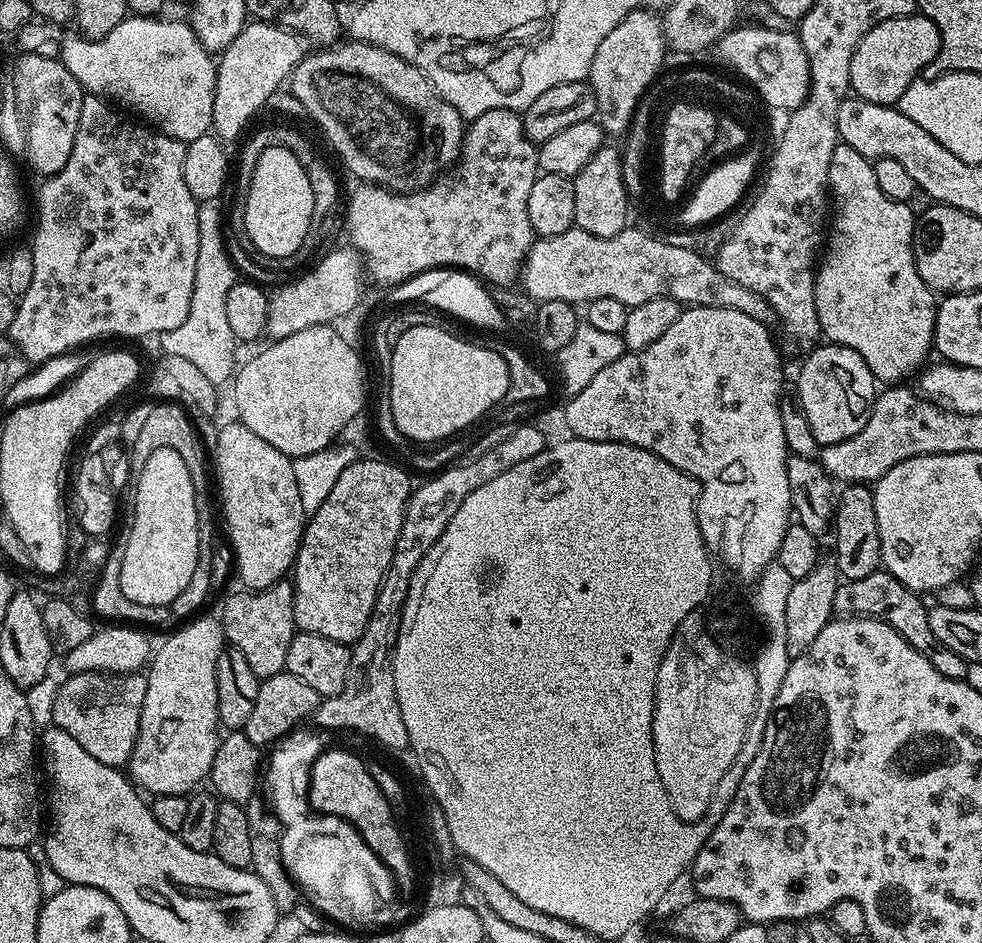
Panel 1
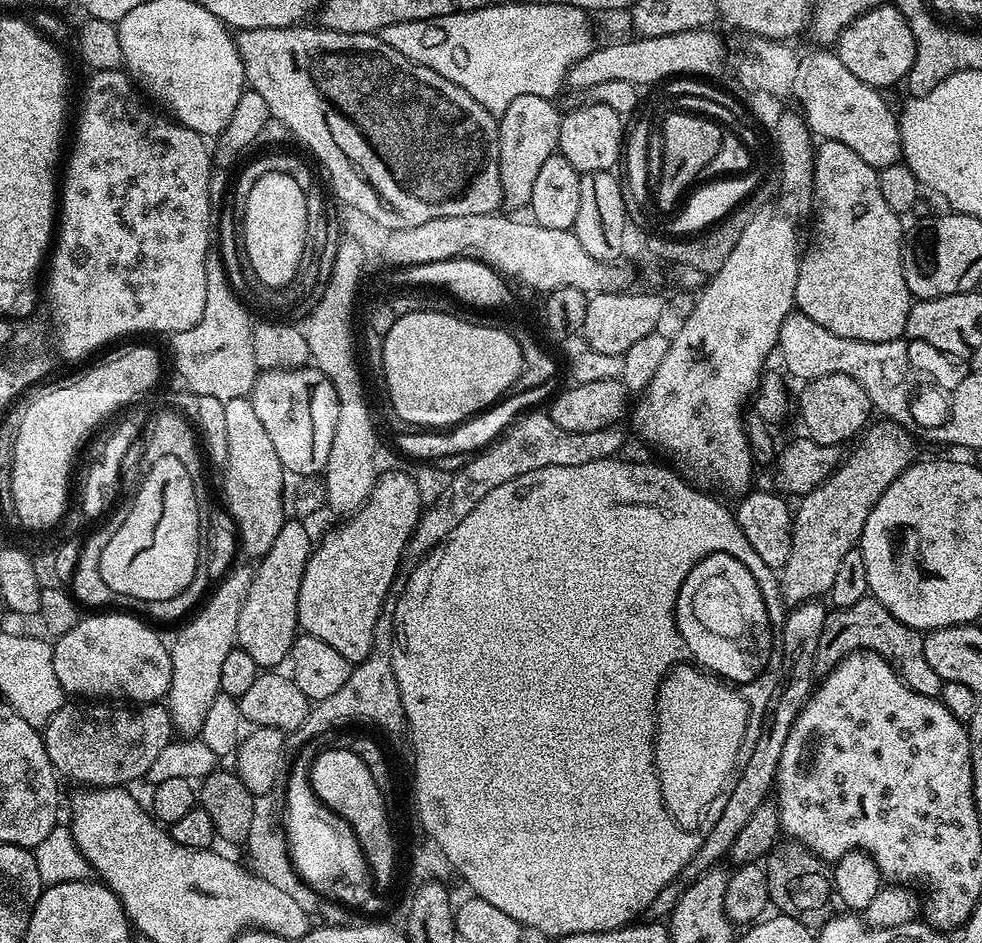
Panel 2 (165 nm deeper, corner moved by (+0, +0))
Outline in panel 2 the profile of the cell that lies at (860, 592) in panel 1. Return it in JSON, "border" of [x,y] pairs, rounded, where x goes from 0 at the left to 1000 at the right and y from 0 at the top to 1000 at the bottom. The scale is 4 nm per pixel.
{"border":[[[887,631],[880,632],[878,638],[870,638],[865,645],[852,645],[844,648],[837,664],[837,677],[833,677],[831,690],[831,713],[842,715],[859,696],[867,691],[893,691],[916,717],[918,721],[940,738],[956,739],[959,722],[951,715],[947,702],[943,702],[941,674],[938,667],[923,664],[898,638]]]}

